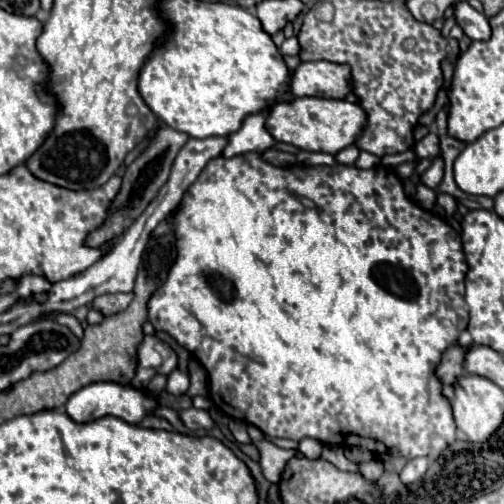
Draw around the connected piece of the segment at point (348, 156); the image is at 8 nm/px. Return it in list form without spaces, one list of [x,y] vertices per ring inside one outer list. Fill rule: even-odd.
[[[352,145],[336,154],[335,159],[339,164],[352,166],[357,160],[359,153],[360,150],[358,147],[356,145]]]

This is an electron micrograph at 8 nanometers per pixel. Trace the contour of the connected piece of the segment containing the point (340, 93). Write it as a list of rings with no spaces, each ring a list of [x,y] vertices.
[[[302,62],[292,74],[294,96],[346,98],[352,92],[350,66],[336,62]]]

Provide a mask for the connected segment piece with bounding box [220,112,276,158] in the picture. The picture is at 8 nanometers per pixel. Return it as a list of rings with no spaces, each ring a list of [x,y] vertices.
[[[252,114],[244,120],[242,128],[234,134],[228,136],[228,144],[222,150],[220,156],[232,158],[238,154],[246,154],[246,152],[264,152],[268,148],[272,148],[276,144],[276,140],[268,134],[268,130],[264,128],[264,114]]]

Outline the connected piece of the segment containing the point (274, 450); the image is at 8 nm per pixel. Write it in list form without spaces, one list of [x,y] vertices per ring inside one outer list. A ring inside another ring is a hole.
[[[248,426],[248,434],[250,434],[252,442],[256,444],[256,448],[260,450],[260,468],[262,468],[266,480],[278,484],[286,460],[290,456],[294,456],[297,451],[294,449],[286,450],[284,448],[278,448],[270,440],[266,440],[266,436],[256,426]]]

